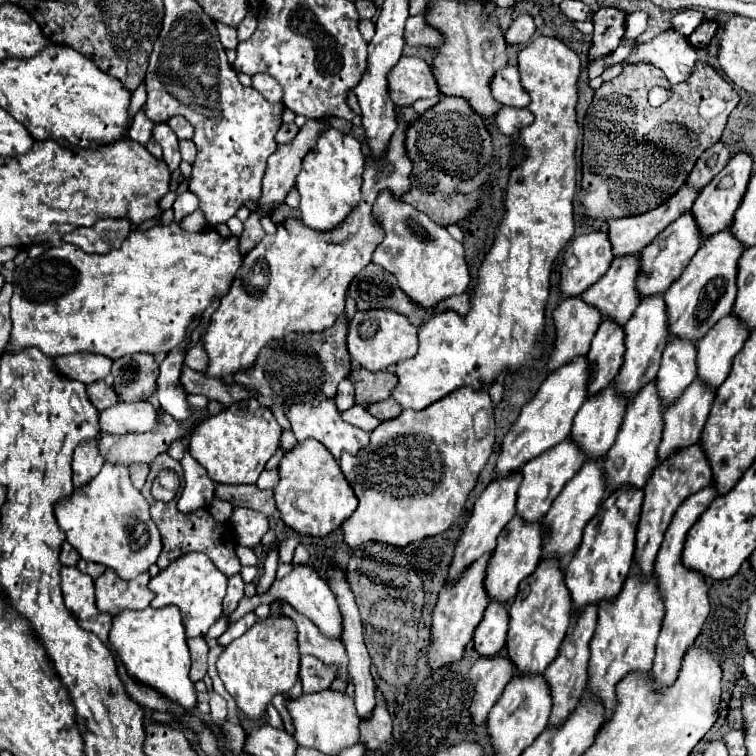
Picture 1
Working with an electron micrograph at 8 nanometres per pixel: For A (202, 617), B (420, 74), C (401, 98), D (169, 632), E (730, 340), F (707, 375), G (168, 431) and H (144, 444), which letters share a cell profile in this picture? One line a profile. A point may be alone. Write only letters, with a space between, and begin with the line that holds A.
A
B C
D
E F
G H

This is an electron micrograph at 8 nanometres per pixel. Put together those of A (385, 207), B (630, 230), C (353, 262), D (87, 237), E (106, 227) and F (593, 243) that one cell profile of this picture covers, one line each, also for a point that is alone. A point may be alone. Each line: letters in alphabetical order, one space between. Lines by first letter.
A
B
C
D E
F

